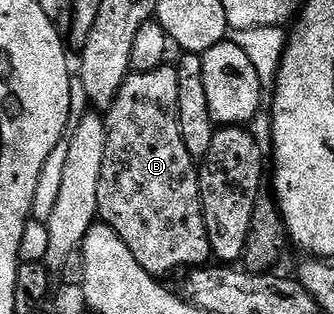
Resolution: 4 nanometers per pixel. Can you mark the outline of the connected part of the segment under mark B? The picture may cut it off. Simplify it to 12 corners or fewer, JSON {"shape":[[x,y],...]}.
{"shape":[[178,74],[107,109],[99,219],[151,276],[213,259]]}

